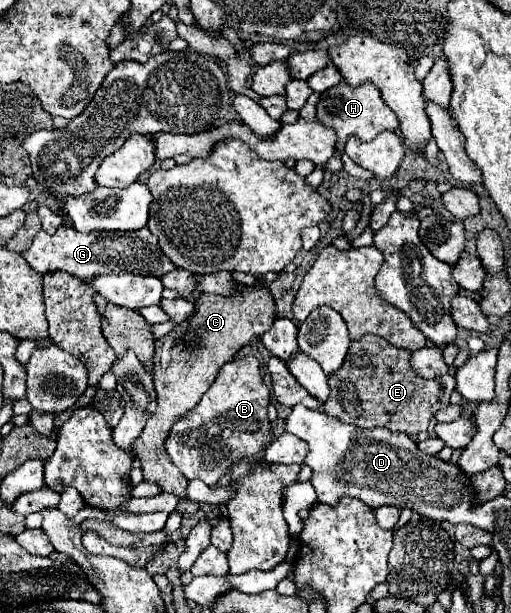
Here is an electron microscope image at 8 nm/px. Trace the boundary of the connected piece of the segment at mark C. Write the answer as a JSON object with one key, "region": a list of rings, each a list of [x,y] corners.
{"region":[[[263,285],[241,287],[241,293],[235,293],[231,297],[203,293],[203,299],[195,303],[195,309],[195,315],[191,315],[185,323],[175,325],[169,335],[157,339],[153,371],[157,411],[147,419],[147,425],[141,437],[135,441],[133,451],[133,455],[143,463],[145,481],[155,481],[163,491],[181,497],[181,503],[177,507],[179,513],[197,513],[199,505],[185,499],[187,479],[165,455],[167,451],[163,447],[163,439],[167,439],[171,423],[175,423],[179,415],[185,415],[199,403],[203,393],[215,381],[221,365],[231,361],[235,353],[245,347],[255,335],[263,335],[275,321],[275,303],[271,293]]]}

